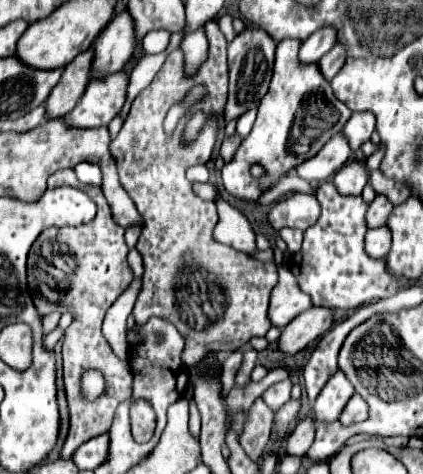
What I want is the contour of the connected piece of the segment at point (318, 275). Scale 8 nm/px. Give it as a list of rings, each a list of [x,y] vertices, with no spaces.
[[[324,181],[320,185],[316,199],[322,205],[322,215],[310,229],[304,231],[304,243],[302,243],[302,249],[300,249],[300,265],[296,263],[296,267],[298,267],[296,279],[300,279],[300,289],[306,295],[310,295],[312,303],[316,307],[330,307],[330,309],[354,309],[358,305],[390,297],[390,295],[394,295],[396,289],[404,287],[402,281],[394,281],[394,277],[390,277],[390,273],[386,273],[384,259],[382,261],[370,261],[370,257],[366,257],[366,253],[362,251],[364,235],[366,235],[364,215],[366,215],[366,209],[368,209],[364,199],[340,195],[336,191],[336,187],[332,185],[332,181]]]

